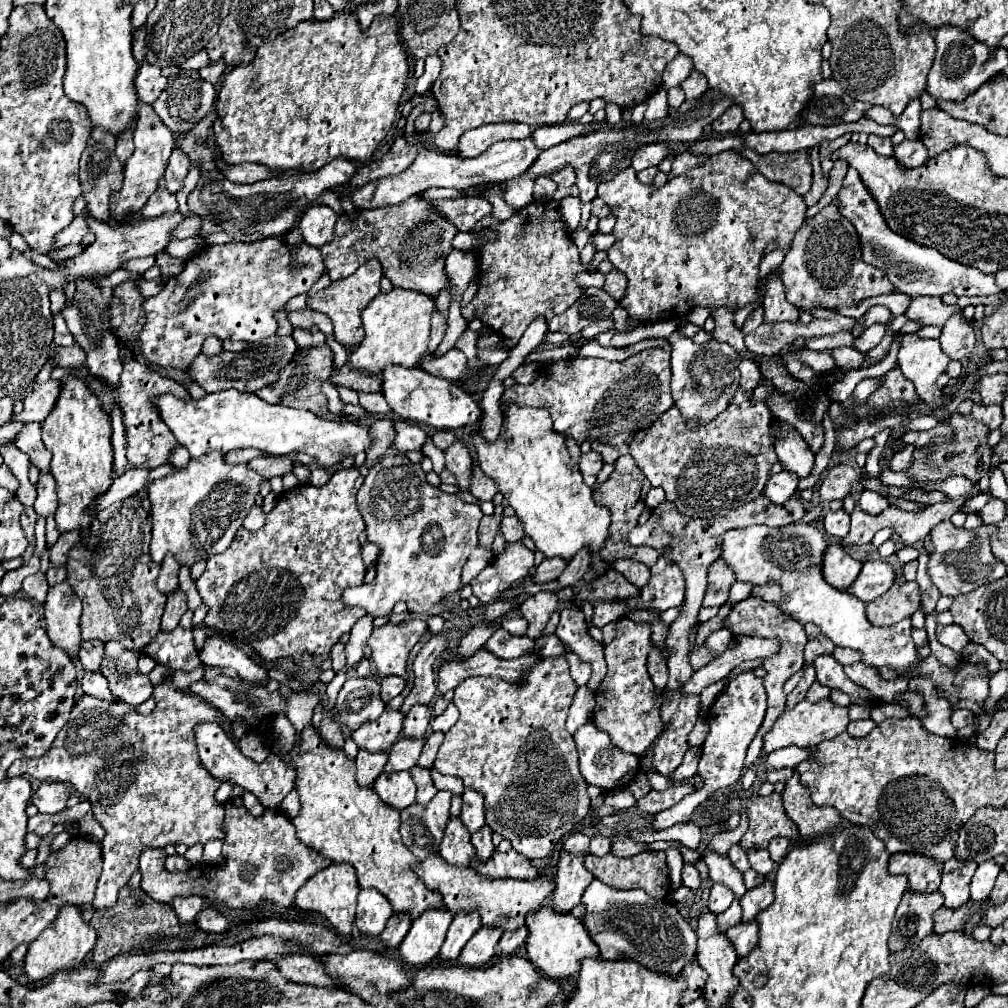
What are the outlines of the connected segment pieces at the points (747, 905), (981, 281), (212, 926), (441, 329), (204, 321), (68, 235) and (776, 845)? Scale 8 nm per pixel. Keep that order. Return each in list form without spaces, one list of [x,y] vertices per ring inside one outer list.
[[[767,880],[765,884],[747,890],[747,894],[741,898],[743,908],[743,922],[753,922],[759,912],[763,912],[773,902],[773,882]]]
[[[849,168],[839,196],[841,196],[841,214],[849,216],[849,220],[853,220],[853,224],[861,236],[863,260],[885,270],[885,274],[889,276],[889,280],[895,284],[895,288],[901,294],[905,294],[905,296],[919,296],[919,294],[943,296],[947,292],[955,292],[957,296],[987,296],[987,294],[1001,292],[995,286],[995,278],[991,274],[977,272],[977,268],[969,268],[955,260],[945,258],[935,248],[921,246],[913,240],[907,240],[901,234],[895,234],[885,224],[885,218],[881,216],[877,202],[873,200],[871,192],[865,188],[865,184],[855,168]]]
[[[207,906],[201,910],[199,918],[197,918],[197,926],[205,932],[227,932],[229,922],[225,920],[223,914],[219,914],[215,908]]]
[[[435,312],[435,314],[431,316],[431,342],[429,342],[429,350],[431,350],[431,352],[435,352],[435,348],[437,348],[439,342],[443,340],[445,330],[447,330],[445,318],[443,318],[439,312]]]
[[[263,238],[263,240],[255,240],[255,242],[227,242],[227,244],[221,244],[221,246],[207,246],[207,248],[201,250],[197,256],[189,258],[189,260],[185,262],[185,268],[183,268],[177,276],[169,278],[169,280],[165,282],[163,290],[161,290],[157,296],[151,296],[151,298],[145,298],[145,300],[143,300],[141,308],[143,308],[143,312],[145,312],[145,324],[143,324],[143,328],[141,328],[141,332],[139,332],[139,338],[137,338],[139,350],[141,350],[143,358],[145,358],[147,362],[151,362],[151,364],[157,364],[157,366],[161,366],[161,368],[179,368],[179,370],[183,370],[183,372],[189,372],[193,360],[201,354],[201,346],[203,346],[203,342],[205,342],[207,336],[217,336],[219,340],[241,340],[241,342],[247,342],[247,344],[261,342],[263,338],[277,334],[277,328],[279,328],[279,326],[277,326],[277,320],[275,320],[275,312],[277,312],[277,310],[283,310],[285,304],[287,304],[293,296],[307,294],[309,288],[321,278],[323,270],[325,270],[325,266],[323,266],[323,260],[321,260],[321,252],[319,252],[317,248],[305,244],[305,242],[301,242],[299,246],[293,246],[293,244],[287,244],[287,242],[281,240],[281,238]]]
[[[87,214],[75,216],[73,222],[53,238],[53,248],[63,248],[63,246],[69,246],[69,244],[79,244],[81,238],[89,232],[85,218],[87,218]]]
[[[773,838],[773,840],[771,840],[771,844],[769,844],[771,860],[773,860],[773,862],[777,862],[777,864],[785,858],[787,850],[789,850],[789,840],[787,840],[787,838]]]

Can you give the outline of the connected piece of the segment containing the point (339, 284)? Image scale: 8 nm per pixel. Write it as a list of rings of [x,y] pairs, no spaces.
[[[375,258],[367,260],[363,266],[357,268],[355,274],[351,274],[351,276],[347,276],[343,280],[331,282],[331,286],[327,286],[325,290],[317,292],[315,298],[307,298],[307,308],[325,312],[331,318],[333,328],[335,328],[335,340],[339,344],[343,344],[343,346],[357,346],[363,340],[363,334],[365,334],[363,326],[361,326],[361,312],[379,294],[381,278],[383,278],[381,264]]]

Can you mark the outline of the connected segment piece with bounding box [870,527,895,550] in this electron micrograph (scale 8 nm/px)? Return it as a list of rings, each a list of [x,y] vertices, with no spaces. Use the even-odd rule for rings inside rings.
[[[886,527],[881,530],[879,530],[875,536],[873,537],[871,541],[871,549],[877,550],[878,547],[884,543],[886,540],[890,539],[890,537],[894,534],[894,528],[893,527]]]

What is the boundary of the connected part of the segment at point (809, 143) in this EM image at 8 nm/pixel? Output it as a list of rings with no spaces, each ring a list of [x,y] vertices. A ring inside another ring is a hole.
[[[861,120],[857,124],[839,124],[839,126],[801,126],[795,130],[781,130],[781,132],[749,132],[743,138],[743,146],[755,150],[757,154],[767,152],[797,152],[797,150],[809,150],[823,140],[833,140],[837,136],[843,136],[847,132],[867,132],[867,134],[879,134],[879,136],[893,136],[899,132],[897,126],[881,126],[873,120]]]

